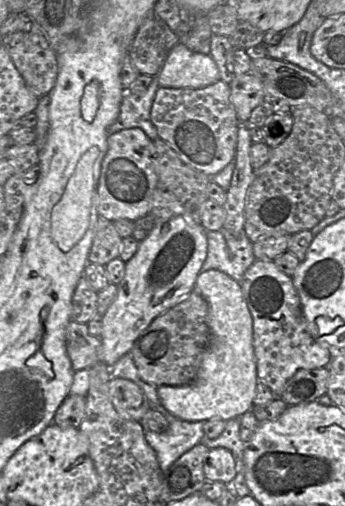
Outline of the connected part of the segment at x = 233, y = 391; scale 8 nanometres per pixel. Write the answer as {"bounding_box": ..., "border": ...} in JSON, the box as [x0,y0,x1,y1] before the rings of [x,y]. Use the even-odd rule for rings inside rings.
{"bounding_box":[158,271,258,421],"border":[[[201,271],[196,279],[195,290],[208,303],[210,343],[196,378],[182,386],[158,386],[159,399],[169,412],[184,421],[208,421],[213,418],[228,421],[240,418],[252,410],[258,383],[252,315],[240,282],[222,271]]]}

